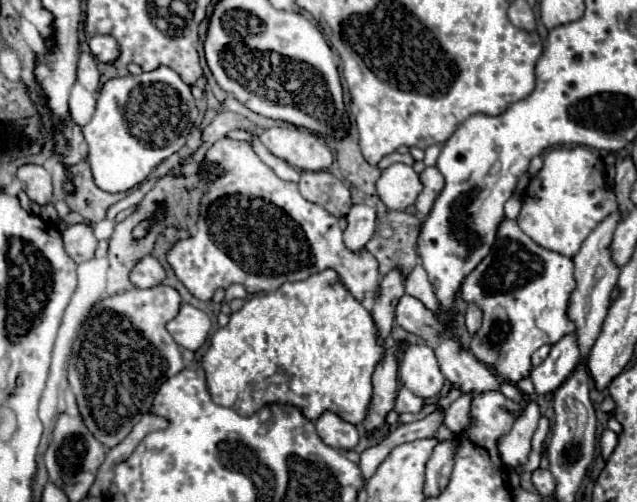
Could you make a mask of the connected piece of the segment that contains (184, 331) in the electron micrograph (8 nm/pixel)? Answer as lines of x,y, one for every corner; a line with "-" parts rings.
181,304
179,314
167,322
169,334
175,342
187,350
197,350
205,344
211,330
211,320
205,312
191,304

